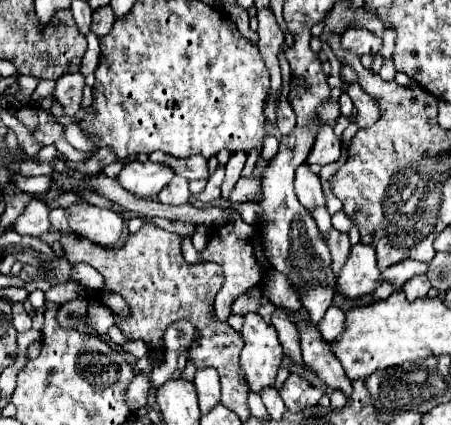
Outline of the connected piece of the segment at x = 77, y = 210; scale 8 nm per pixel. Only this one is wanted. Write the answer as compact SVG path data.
M86 201L72 205L66 211L68 223L76 235L108 249L118 249L118 245L124 243L124 219L118 213L94 207Z

